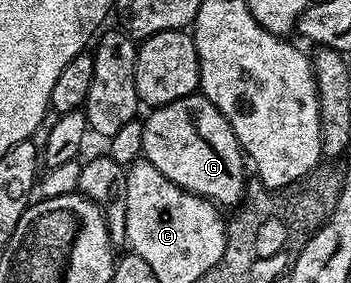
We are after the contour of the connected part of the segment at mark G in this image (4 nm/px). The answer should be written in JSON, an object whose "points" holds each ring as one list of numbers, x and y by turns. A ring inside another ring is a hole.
{"points":[[194,92,173,103,156,105,148,113,151,114,142,118,142,156,153,163,165,179,220,207,235,205,242,199,243,184,247,181,243,174,244,151,225,115,221,115,207,97]]}

